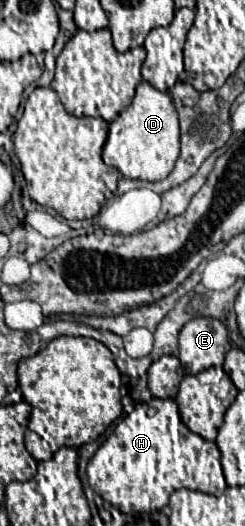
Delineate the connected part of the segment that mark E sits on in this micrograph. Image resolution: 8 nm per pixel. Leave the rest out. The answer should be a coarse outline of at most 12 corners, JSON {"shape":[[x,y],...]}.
{"shape":[[195,317],[179,331],[179,361],[195,375],[221,367],[227,327]]}

